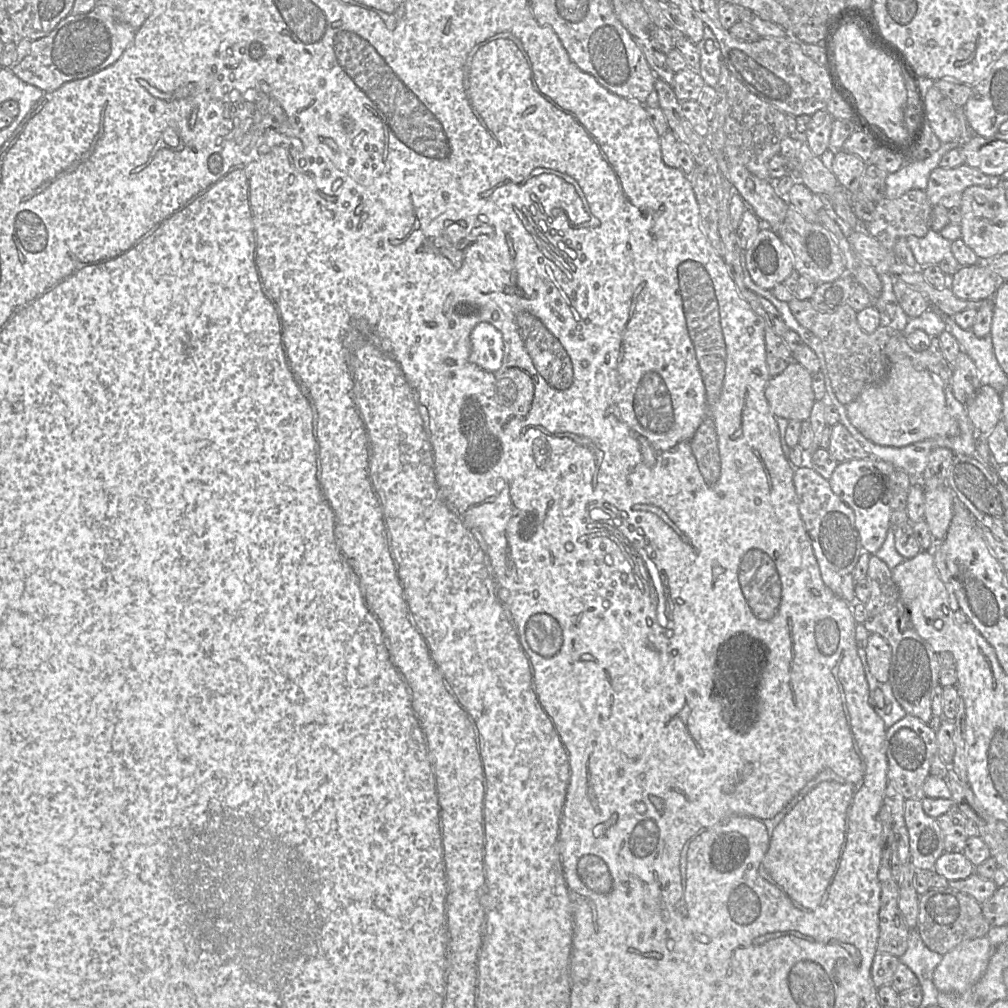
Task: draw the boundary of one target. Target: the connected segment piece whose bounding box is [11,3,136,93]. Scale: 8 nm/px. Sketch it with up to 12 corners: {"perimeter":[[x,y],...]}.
{"perimeter":[[97,3],[11,70],[50,93],[115,63],[135,32]]}

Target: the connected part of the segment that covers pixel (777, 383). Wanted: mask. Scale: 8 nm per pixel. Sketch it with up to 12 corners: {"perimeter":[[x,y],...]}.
{"perimeter":[[792,362],[768,381],[776,418],[803,422],[816,401],[812,374]]}

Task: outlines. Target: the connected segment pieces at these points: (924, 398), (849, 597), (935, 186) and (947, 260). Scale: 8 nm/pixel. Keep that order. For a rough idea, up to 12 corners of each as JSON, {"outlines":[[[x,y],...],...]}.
{"outlines":[[[903,357],[846,406],[868,440],[958,435],[941,378]],[[809,466],[793,477],[824,584],[855,598],[854,511]],[[963,164],[934,169],[925,193],[932,207],[959,207],[972,186],[993,187],[990,177]],[[929,230],[906,238],[917,267],[941,265],[947,276],[960,268],[951,241]]]}

